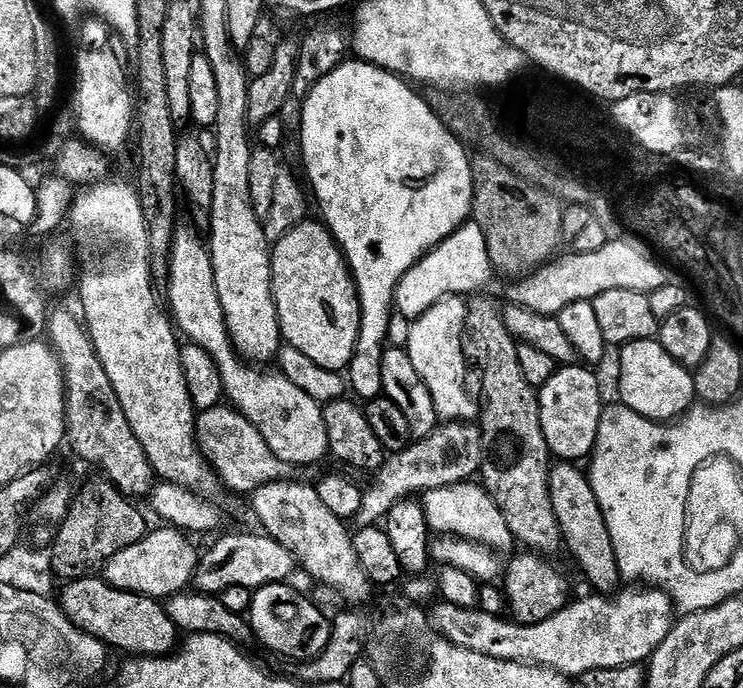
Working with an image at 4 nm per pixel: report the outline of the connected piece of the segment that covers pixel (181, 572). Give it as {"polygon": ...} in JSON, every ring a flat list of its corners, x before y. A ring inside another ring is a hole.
{"polygon":[[171,526,153,527,134,546,118,550,103,565,102,576,112,587,132,596,151,596,161,602,179,596,193,583,196,568,200,565,201,553,191,544,189,537,181,529]]}

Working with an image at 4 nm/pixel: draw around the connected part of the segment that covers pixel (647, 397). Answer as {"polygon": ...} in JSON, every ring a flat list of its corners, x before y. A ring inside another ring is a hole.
{"polygon":[[659,339,639,340,623,345,620,352,619,403,647,419,672,422,684,416,693,407,696,395,696,377,682,367,662,347]]}

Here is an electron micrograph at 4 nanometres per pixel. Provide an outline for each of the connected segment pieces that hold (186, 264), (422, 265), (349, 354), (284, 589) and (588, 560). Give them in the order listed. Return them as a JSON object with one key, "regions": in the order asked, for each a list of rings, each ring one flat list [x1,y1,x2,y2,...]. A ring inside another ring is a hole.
{"regions":[[[180,230,172,239,166,287,168,304,172,307,177,326,188,335,191,343,202,346,202,350,214,358,224,383,227,403,259,430,274,455,289,466,316,464,323,456,327,457,328,434,320,401,310,398,310,394,294,386,294,382,287,380,279,371,259,372,259,367,238,355,219,302,209,245,203,239,200,241,198,233]],[[469,222,454,234,447,236,404,275,402,282,396,287,395,311,399,315,401,312,408,322,414,322,440,300,464,298,467,297,467,292,483,293,480,291,491,282,492,276,494,277,494,269,486,246,486,238,475,222]],[[309,218,271,249,272,296,283,339,310,362,343,373,356,353,360,337,360,293,336,239,323,223]],[[288,582,267,584,255,589,246,619,251,635,257,636,270,651,277,652,280,656,293,656,296,662,304,662,309,659,313,650,321,647,320,635,329,631,330,623,328,624,318,605,311,604,298,589,291,588,290,585]],[[560,462,548,473,550,496,560,523,560,534,566,548,576,555,576,564,584,571,585,578,596,587,593,589,600,594,612,594,622,583,614,543,611,542,610,530,607,529,606,518,599,508,598,498,591,489,591,482,583,471,580,473,576,468,579,467,575,463]]]}

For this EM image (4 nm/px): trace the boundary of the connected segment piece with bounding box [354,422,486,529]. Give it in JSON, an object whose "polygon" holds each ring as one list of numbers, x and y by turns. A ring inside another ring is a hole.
{"polygon":[[468,422,441,423,428,436,419,437,412,442,416,444,409,443,399,452,389,455,375,473,376,481,369,488,363,489,364,497,354,521,355,527,361,529,379,525,399,500,413,494,471,481,486,459,474,432,472,436,472,427]]}

